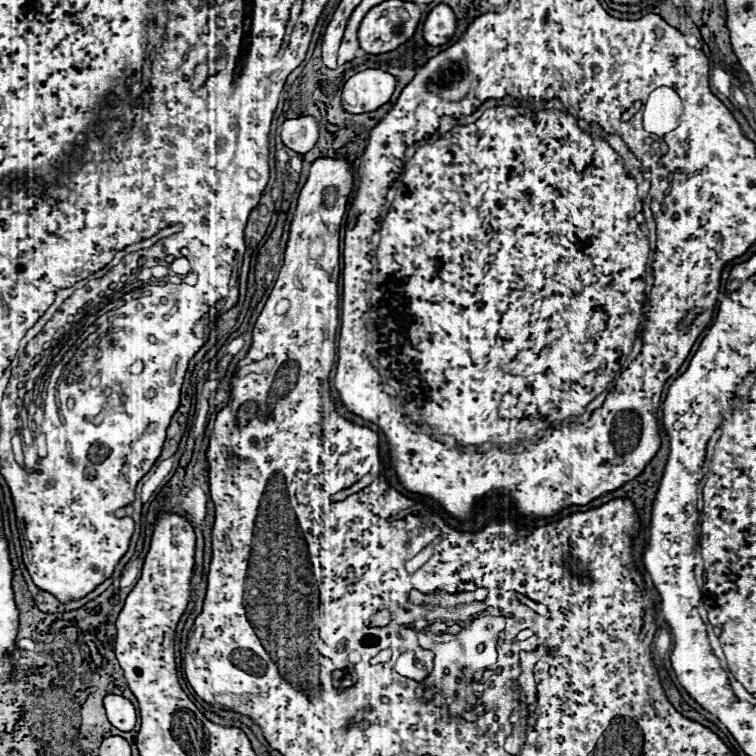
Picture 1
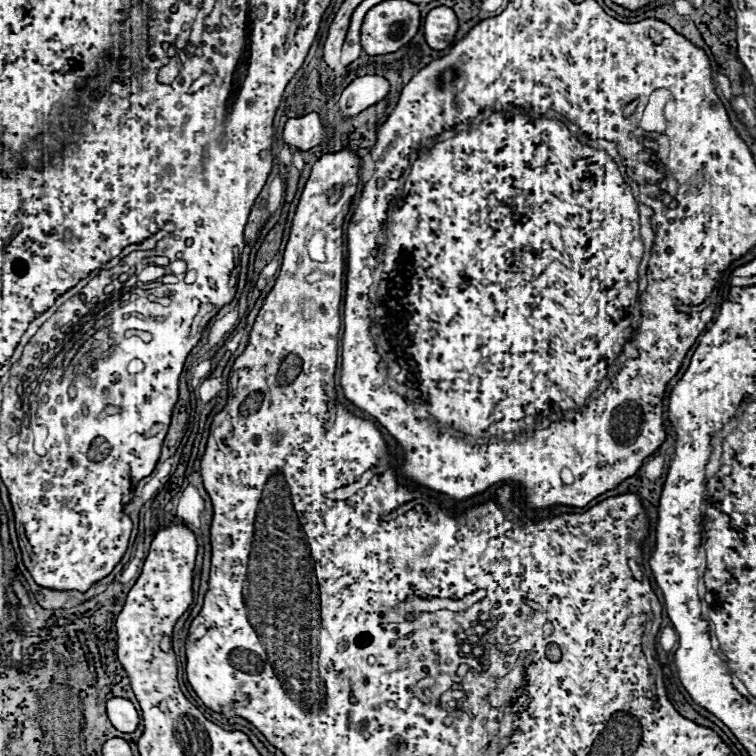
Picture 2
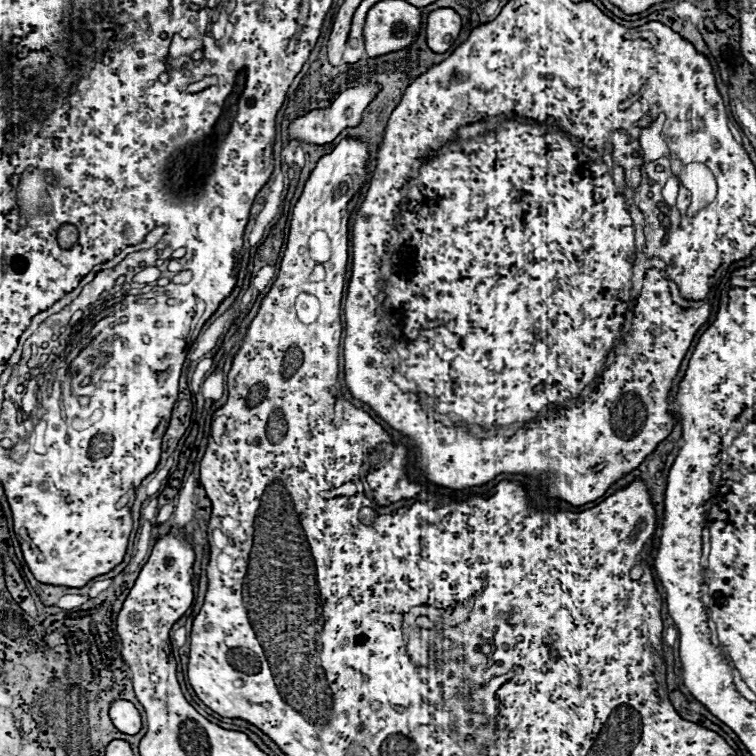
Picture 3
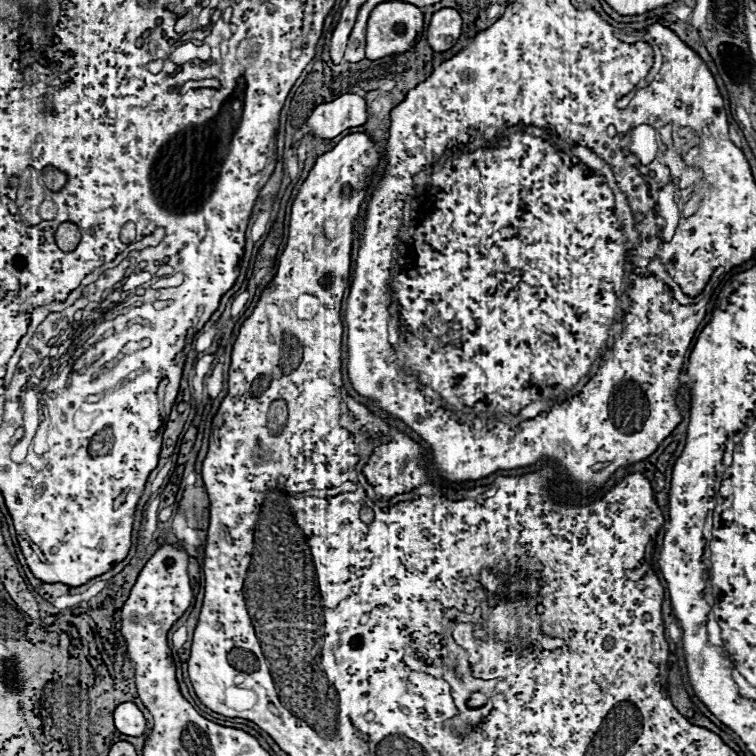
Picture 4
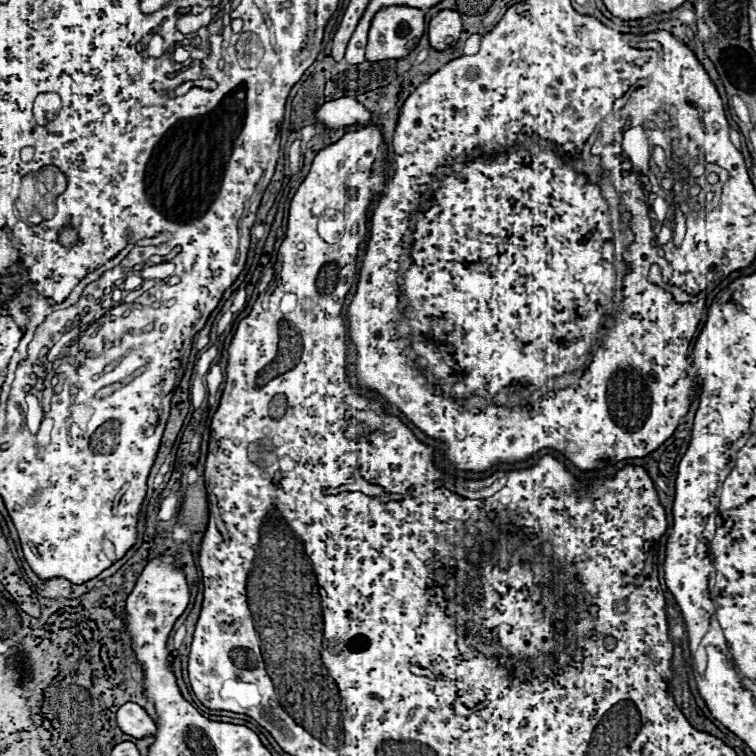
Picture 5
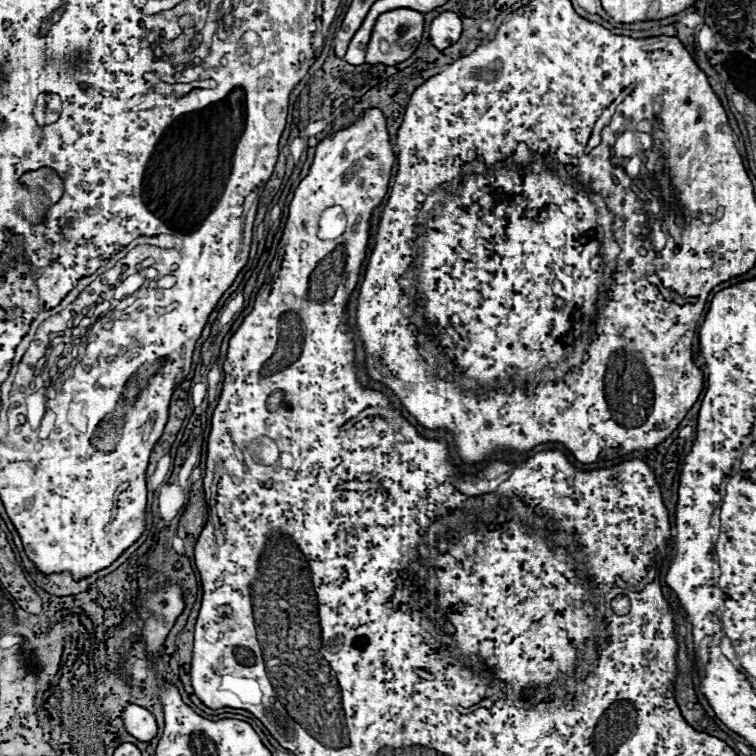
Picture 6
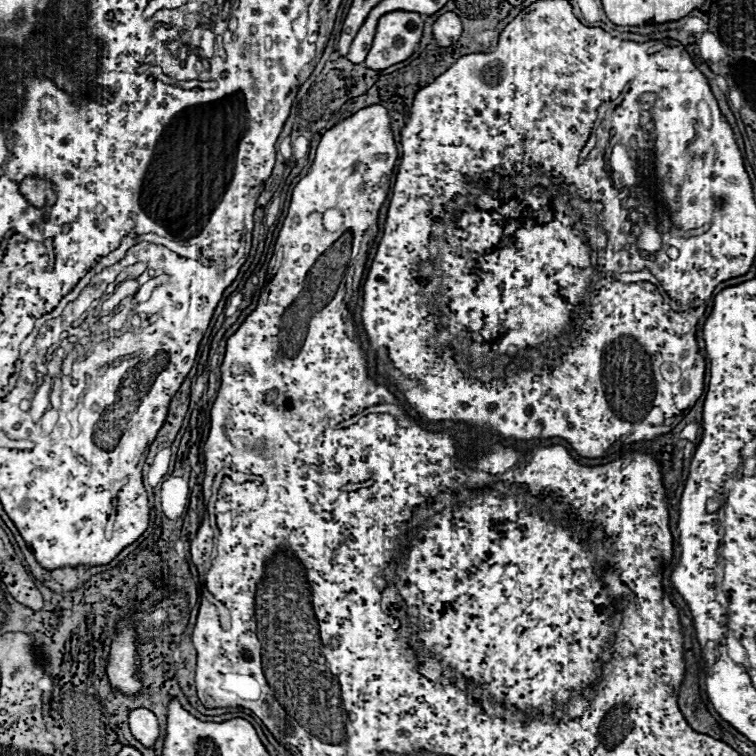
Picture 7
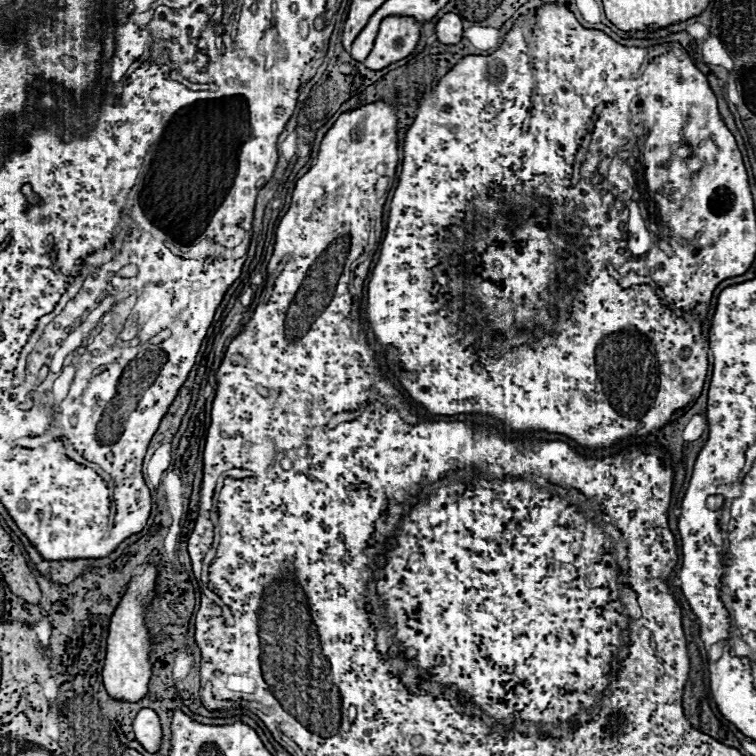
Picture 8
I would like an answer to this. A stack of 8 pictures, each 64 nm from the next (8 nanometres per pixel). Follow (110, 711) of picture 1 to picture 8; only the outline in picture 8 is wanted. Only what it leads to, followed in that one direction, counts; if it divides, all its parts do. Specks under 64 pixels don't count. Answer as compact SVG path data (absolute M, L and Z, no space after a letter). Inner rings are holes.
M144 708L136 714L134 722L132 722L136 740L148 750L148 752L158 752L160 744L162 744L162 726L160 726L160 718L154 710Z

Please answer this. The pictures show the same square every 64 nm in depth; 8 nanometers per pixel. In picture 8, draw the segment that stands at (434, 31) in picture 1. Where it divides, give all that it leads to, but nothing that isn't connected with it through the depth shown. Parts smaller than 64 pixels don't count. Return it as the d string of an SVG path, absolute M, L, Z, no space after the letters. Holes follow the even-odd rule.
M448 12L436 24L436 36L442 44L458 44L462 40L462 20L458 14Z

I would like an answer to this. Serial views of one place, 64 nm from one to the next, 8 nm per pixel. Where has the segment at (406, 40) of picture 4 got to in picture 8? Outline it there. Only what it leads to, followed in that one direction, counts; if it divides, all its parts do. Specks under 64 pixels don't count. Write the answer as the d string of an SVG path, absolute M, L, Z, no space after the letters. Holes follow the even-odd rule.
M388 16L380 24L374 48L364 60L364 66L370 70L382 70L392 62L398 62L410 56L420 38L420 24L404 16Z

